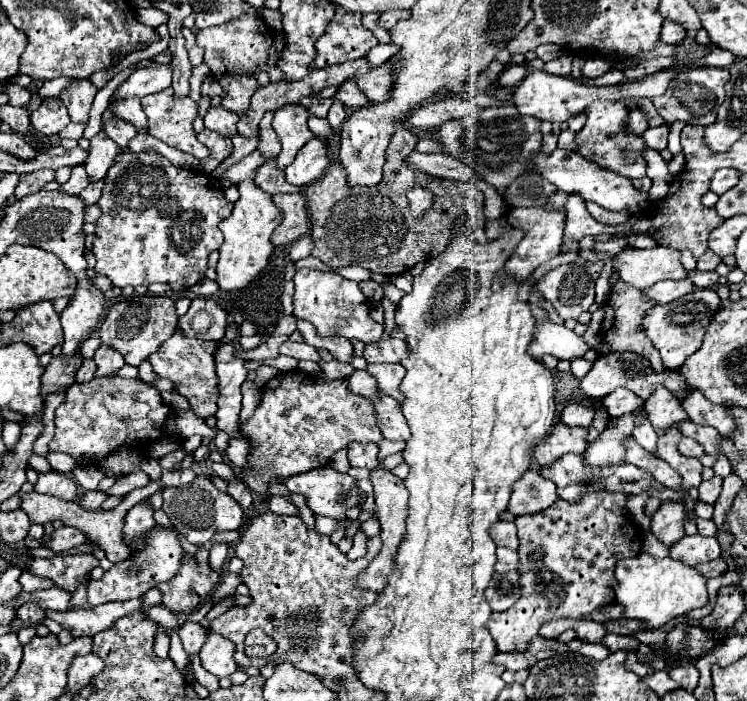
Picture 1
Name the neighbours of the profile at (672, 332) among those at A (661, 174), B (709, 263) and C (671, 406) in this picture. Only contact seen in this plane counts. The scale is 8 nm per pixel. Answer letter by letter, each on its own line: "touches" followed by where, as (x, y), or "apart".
A: apart
B: apart
C: apart

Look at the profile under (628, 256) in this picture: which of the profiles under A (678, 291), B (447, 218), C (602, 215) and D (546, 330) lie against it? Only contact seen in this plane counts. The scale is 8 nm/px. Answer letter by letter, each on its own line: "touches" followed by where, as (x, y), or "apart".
A: touches (666, 279)
B: apart
C: apart
D: apart

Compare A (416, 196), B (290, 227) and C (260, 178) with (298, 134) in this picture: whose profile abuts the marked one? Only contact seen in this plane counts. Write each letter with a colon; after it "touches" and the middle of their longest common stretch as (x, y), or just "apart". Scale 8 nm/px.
A: apart
B: apart
C: touches (278, 166)

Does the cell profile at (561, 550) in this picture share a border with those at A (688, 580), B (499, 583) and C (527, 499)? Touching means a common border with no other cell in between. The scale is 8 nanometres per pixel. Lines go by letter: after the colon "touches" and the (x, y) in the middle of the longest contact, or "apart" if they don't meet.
A: touches (614, 572)
B: touches (518, 598)
C: touches (537, 511)

